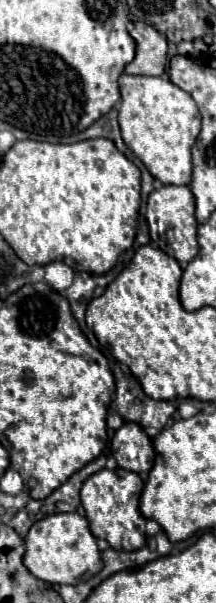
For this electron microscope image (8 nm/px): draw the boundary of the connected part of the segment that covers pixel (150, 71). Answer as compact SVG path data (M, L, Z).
M133 22L129 32L137 42L137 54L131 64L127 64L127 74L163 76L167 64L167 39L151 24Z

